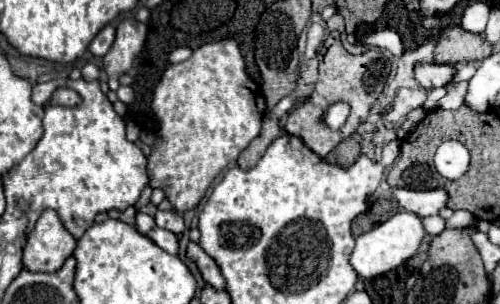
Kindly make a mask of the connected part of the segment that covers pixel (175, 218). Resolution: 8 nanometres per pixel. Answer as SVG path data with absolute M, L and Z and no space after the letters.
M159 209L157 215L155 215L155 223L157 223L161 229L167 229L167 231L171 231L171 233L175 233L175 235L181 235L183 229L185 229L181 215L179 215L179 213L171 213L171 211L161 211L161 209Z

